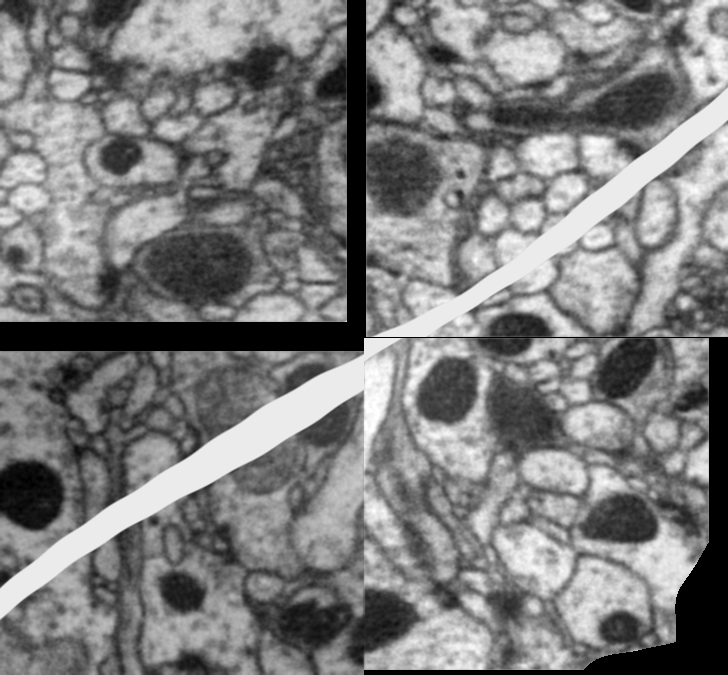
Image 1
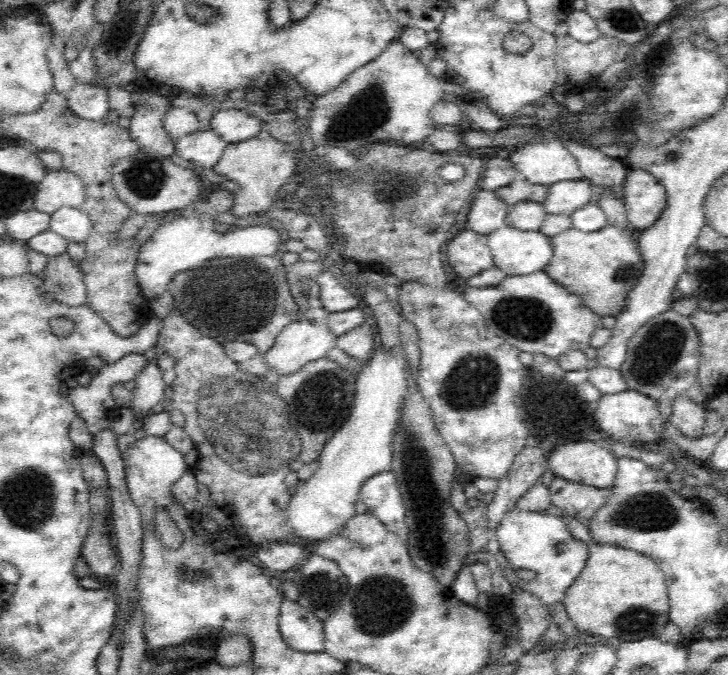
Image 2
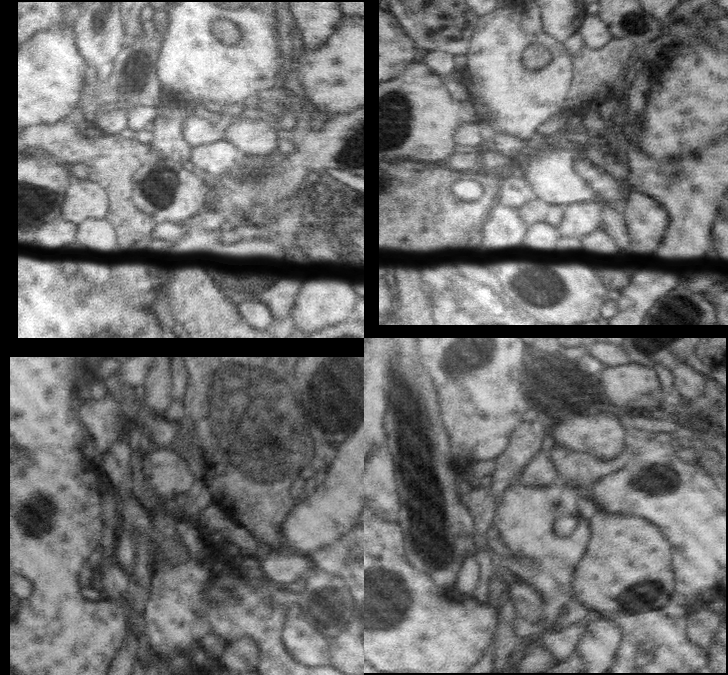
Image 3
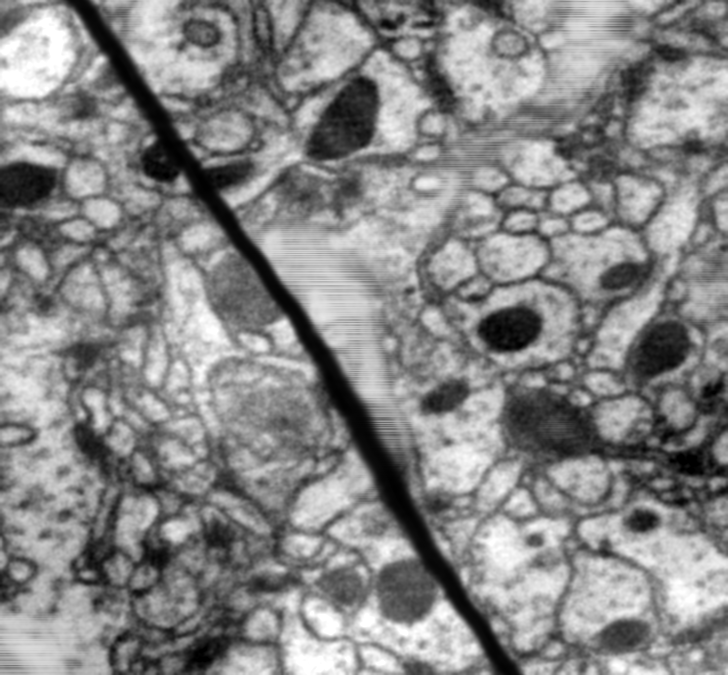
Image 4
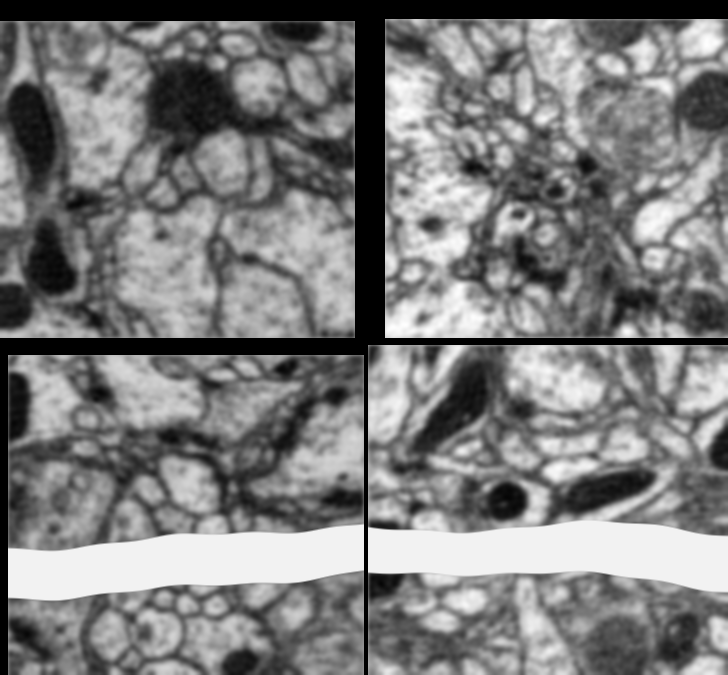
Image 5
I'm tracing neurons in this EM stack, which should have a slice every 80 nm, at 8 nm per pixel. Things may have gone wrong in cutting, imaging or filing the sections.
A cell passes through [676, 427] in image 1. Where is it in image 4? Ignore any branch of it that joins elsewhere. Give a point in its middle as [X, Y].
[677, 409]

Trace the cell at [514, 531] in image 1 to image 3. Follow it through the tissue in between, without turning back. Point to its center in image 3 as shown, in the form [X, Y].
[525, 518]

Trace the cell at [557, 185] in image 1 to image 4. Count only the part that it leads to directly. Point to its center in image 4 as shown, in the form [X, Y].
[565, 200]

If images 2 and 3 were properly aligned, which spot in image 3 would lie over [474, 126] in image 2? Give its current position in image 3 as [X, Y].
[493, 146]

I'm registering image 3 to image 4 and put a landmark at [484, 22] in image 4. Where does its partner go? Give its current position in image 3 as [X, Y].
[515, 34]

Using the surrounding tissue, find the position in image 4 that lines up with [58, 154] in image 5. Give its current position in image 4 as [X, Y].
[408, 465]

